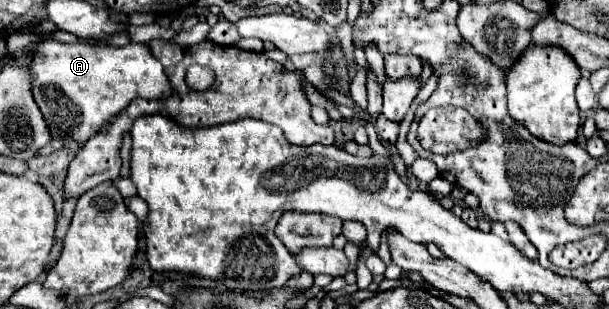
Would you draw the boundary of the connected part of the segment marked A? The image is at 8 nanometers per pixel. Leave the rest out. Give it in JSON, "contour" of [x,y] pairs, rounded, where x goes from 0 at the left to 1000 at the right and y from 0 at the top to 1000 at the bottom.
{"contour":[[[72,129],[62,136],[56,155],[56,188],[49,201],[49,233],[56,246],[53,259],[53,304],[62,337],[62,350],[72,369],[76,401],[82,408],[85,434],[108,434],[122,447],[131,472],[151,447],[161,414],[174,395],[181,395],[184,375],[190,375],[197,356],[204,356],[220,317],[269,317],[279,311],[279,265],[269,239],[266,207],[246,175],[246,155],[240,142],[220,142],[190,155],[190,149],[151,149],[144,136],[128,142],[105,142],[95,129]]]}

